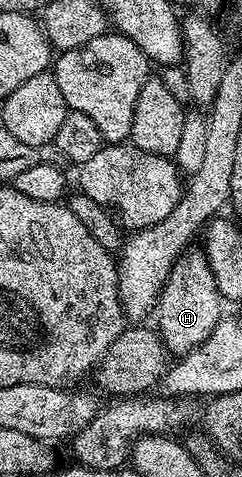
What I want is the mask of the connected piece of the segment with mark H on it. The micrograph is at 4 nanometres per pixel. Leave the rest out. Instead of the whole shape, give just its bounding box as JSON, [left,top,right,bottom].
[155,247,223,355]

